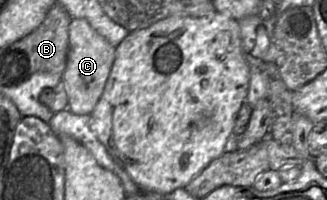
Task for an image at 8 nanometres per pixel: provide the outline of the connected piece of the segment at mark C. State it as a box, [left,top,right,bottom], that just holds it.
[62,19,116,115]

